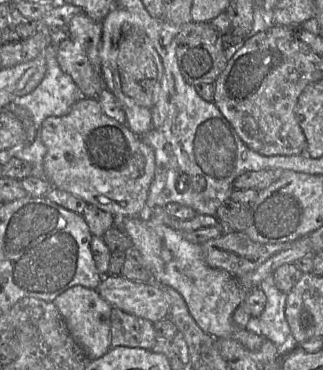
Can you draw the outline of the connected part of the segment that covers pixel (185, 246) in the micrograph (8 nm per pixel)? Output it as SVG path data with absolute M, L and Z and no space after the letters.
M144 215L117 219L119 219L118 224L132 243L133 252L138 256L146 269L149 270L153 279L157 283L172 287L182 295L191 316L204 332L216 339L239 341L250 351L258 351L261 348L265 337L257 333L257 318L251 317L246 327L240 327L233 321L234 311L239 305L242 305L251 290L245 289L238 279L229 272L207 265L201 244L186 240L180 231L152 222Z

